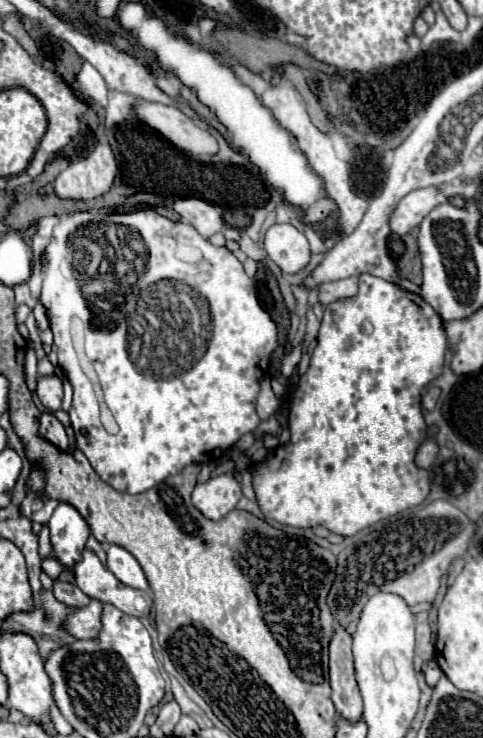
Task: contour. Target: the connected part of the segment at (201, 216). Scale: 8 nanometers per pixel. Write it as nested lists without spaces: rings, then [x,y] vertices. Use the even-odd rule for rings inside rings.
[[[196,197],[176,199],[172,209],[182,217],[182,221],[190,223],[204,237],[210,237],[224,227],[220,209],[216,205],[202,201],[202,199],[196,199]]]

